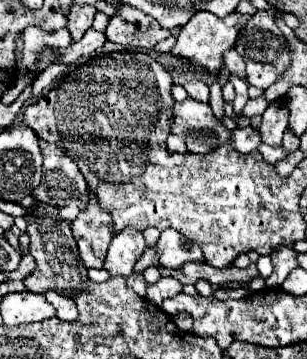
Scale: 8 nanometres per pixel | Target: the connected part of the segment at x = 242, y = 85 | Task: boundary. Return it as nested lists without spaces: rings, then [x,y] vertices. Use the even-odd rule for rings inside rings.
[[[230,75],[230,83],[232,83],[232,85],[234,85],[234,89],[236,89],[236,99],[232,101],[234,111],[236,111],[236,113],[242,113],[242,109],[244,109],[246,101],[248,101],[248,81],[246,81],[246,79],[242,79],[242,77]]]

